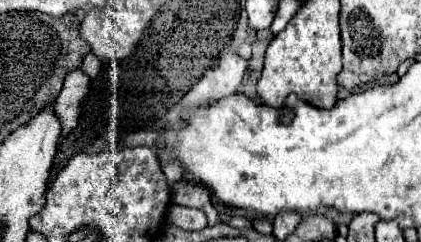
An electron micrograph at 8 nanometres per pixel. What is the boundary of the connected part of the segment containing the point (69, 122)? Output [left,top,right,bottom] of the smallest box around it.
[55,69,89,145]

